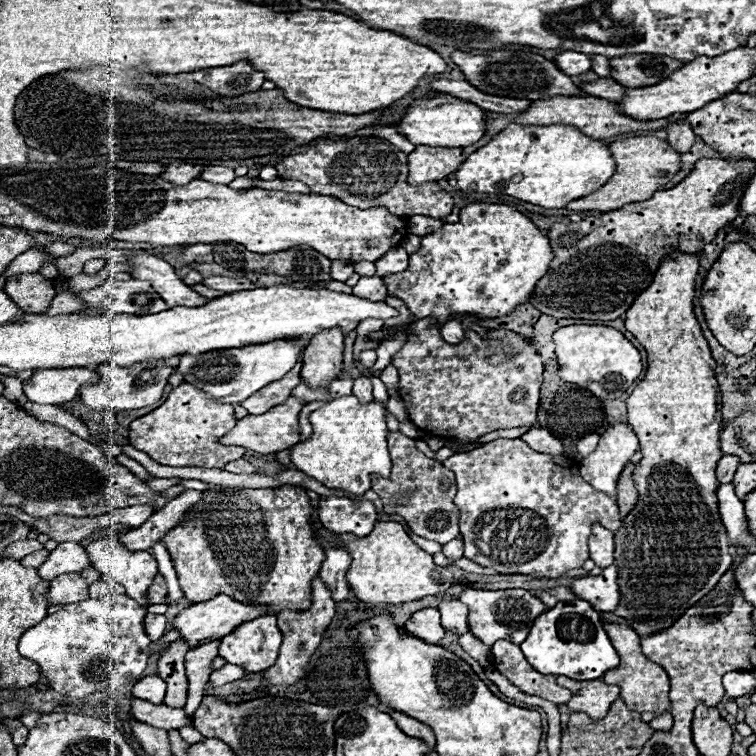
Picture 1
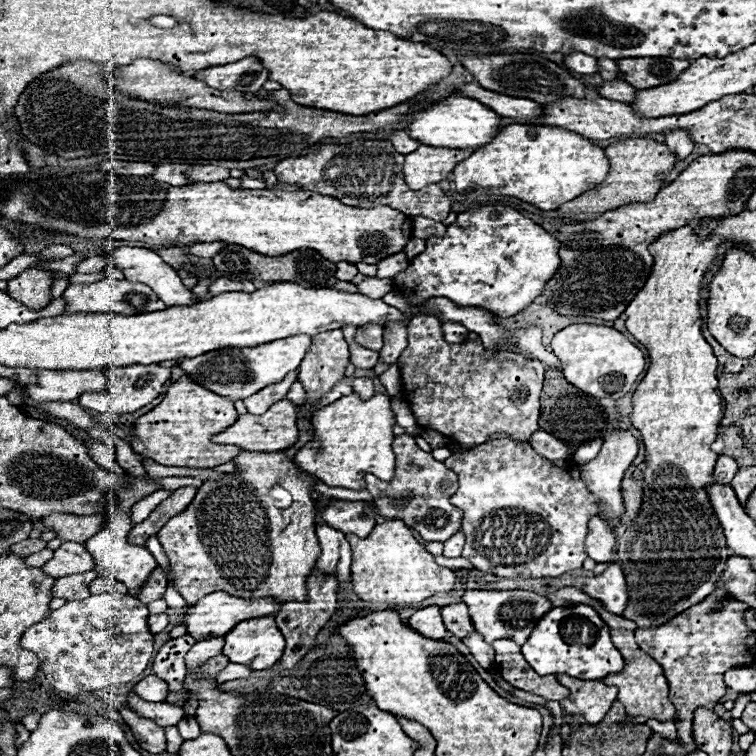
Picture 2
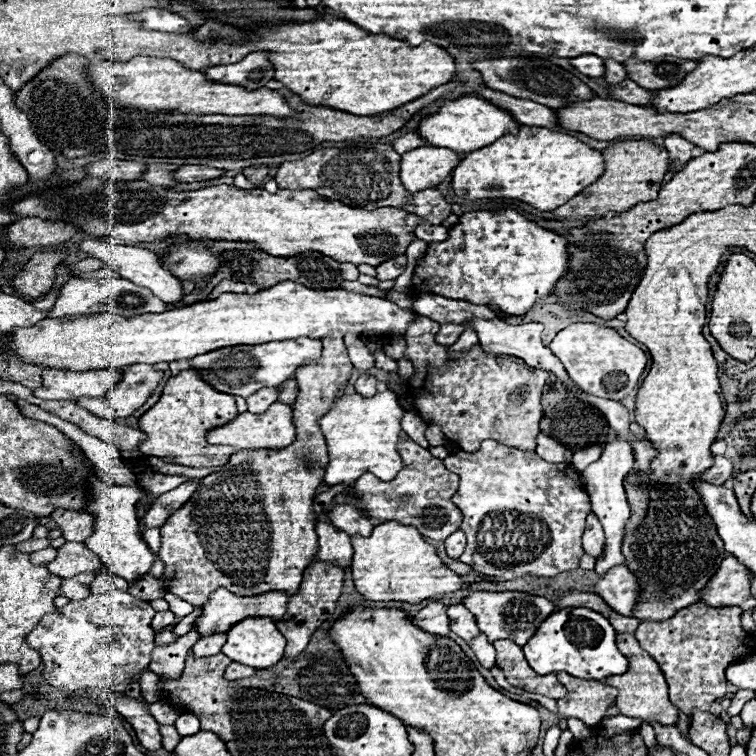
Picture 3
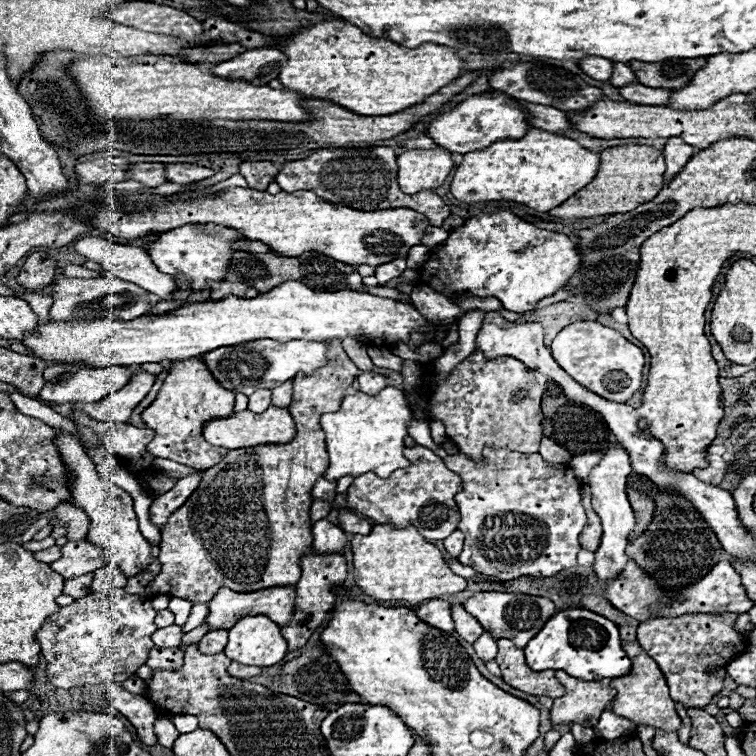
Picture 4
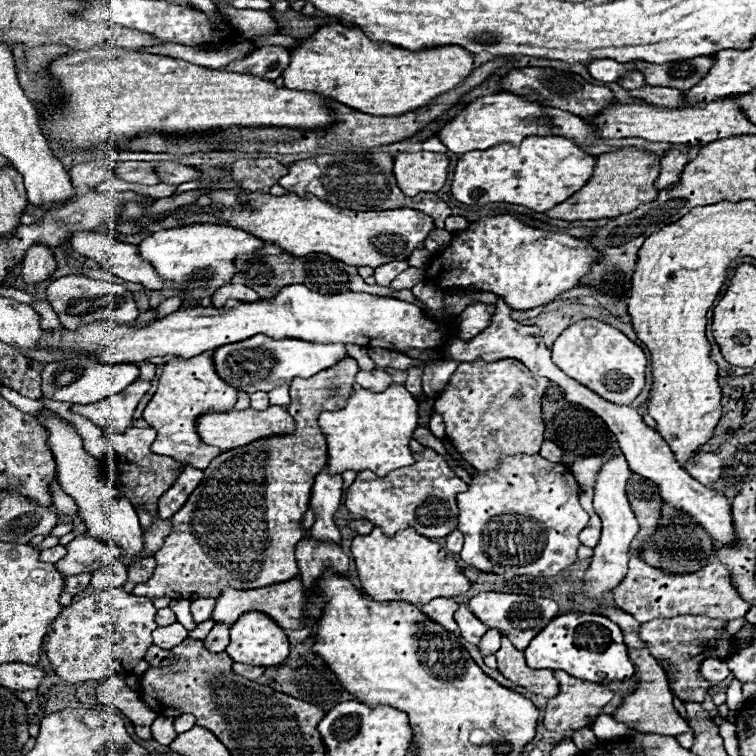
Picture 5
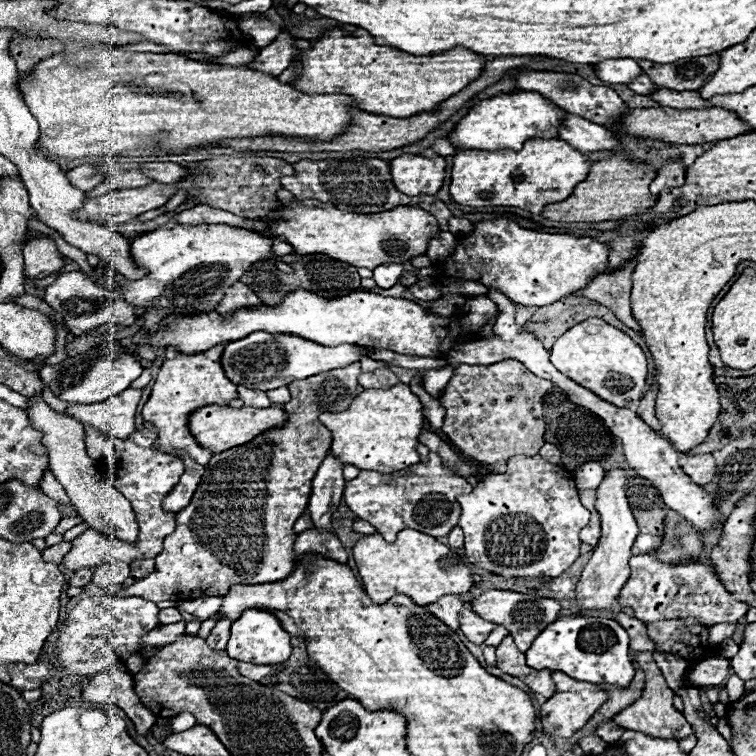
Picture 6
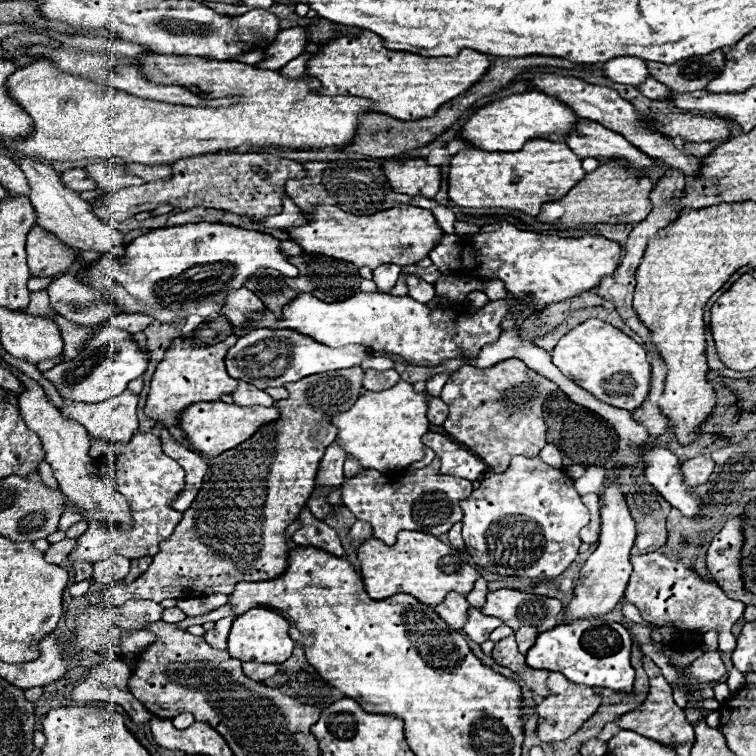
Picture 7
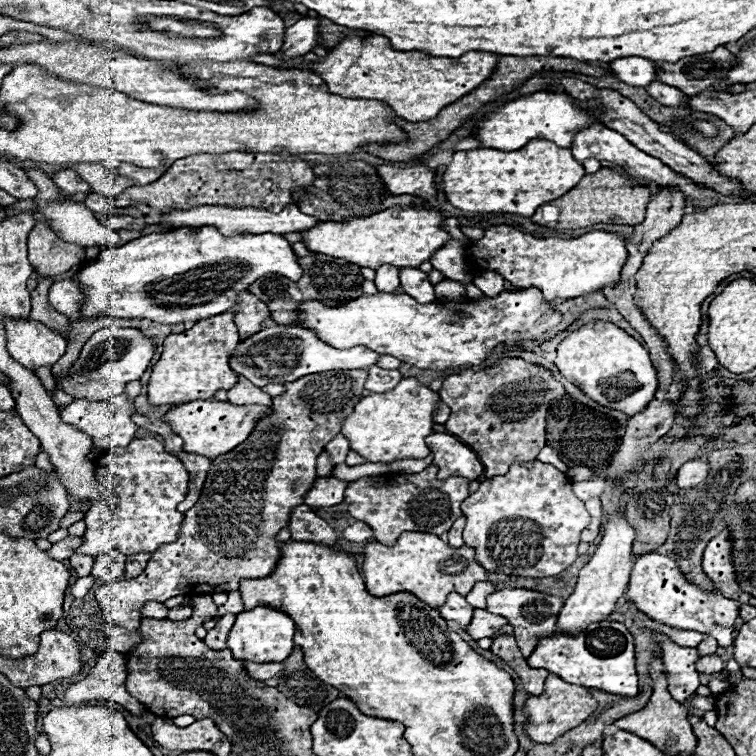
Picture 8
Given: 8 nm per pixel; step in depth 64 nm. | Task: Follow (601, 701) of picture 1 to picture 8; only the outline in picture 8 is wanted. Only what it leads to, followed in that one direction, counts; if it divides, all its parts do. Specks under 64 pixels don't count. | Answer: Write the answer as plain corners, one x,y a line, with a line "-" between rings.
550,674
544,684
544,694
530,696
524,704
524,714
528,718
528,722
524,724
524,732
532,742
550,744
558,736
566,734
568,730
584,722
594,710
596,710
596,700
590,696
588,690
584,690
584,686
572,686
564,682
560,676

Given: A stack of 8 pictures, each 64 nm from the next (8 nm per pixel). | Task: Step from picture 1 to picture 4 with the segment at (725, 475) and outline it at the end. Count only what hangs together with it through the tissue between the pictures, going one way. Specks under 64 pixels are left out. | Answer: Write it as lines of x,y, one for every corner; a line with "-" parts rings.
708,454
706,460
708,460
708,466
706,468
696,468
696,470
692,470
692,474
696,478
700,478
702,482
718,486
722,482
724,474
726,474
728,464
722,460
722,456
716,456
716,454

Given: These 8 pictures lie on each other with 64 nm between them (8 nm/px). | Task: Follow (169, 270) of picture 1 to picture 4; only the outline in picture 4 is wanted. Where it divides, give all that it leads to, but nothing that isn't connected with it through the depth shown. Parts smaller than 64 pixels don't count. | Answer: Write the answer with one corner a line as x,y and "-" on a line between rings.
82,236
74,242
74,248
78,254
86,256
88,260
94,260
98,264
104,266
106,272
112,272
116,274
118,278
124,278
128,282
134,282
136,286
160,296
162,300
170,300
172,294
176,292
176,282
174,278
170,278
168,274
162,274
154,262
150,260
148,252
144,248
138,248
138,246
130,246
130,244
116,244
112,240
106,240
102,236

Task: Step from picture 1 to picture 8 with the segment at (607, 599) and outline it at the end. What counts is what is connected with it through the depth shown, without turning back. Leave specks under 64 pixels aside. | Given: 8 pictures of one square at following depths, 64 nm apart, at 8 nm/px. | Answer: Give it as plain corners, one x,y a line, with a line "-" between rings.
650,552
636,558
626,596
636,604
638,610
648,614
652,620
658,620
660,624
714,636
716,642
724,648
730,646
734,640
732,628
734,620
738,618
740,602
732,602
730,598
724,598
720,592
704,592
702,588
690,584
678,570
676,562
668,556

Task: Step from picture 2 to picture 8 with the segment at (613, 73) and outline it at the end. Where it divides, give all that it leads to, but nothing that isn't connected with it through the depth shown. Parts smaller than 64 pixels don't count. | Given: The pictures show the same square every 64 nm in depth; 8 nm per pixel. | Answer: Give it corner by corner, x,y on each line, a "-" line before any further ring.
652,82
646,86
648,94
658,100
664,106
676,106
676,108
688,108
688,96
680,94
680,90
672,90
672,86
664,86
662,82

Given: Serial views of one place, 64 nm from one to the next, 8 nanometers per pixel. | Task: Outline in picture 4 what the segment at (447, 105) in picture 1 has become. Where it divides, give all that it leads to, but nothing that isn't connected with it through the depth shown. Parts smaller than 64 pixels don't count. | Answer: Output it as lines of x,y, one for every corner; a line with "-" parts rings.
494,94
494,96
472,96
460,102
456,108
440,114
436,120
432,120
428,128
428,136
440,144
442,148
458,154
484,150
496,140
512,138
518,140
526,134
526,130
532,130
534,126
528,122
528,112
524,112
518,104
518,100
512,100
506,94

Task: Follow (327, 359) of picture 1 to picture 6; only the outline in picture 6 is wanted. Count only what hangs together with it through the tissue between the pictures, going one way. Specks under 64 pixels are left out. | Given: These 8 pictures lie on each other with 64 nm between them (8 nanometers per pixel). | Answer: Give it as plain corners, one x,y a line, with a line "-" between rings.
352,364
352,366
340,368
340,370
328,370
328,374
316,374
312,378
304,378
300,382
298,380
296,382
290,382
288,384
288,390
290,390
292,398
290,398
290,402
284,404
286,424
284,426
278,426
278,428
270,428
270,430
258,434
256,438
252,438
244,446
236,446
236,448
230,448
226,452
214,454
210,458
208,466
206,466
206,474
204,474
198,490
192,496
192,502
184,510
180,510
176,514
176,530
168,538
164,538
164,550
154,558
156,564
154,564
152,574
140,578
130,588
118,588
118,590
114,590
110,594
122,596
122,598
126,598
128,594
136,594
140,598
148,598
148,600
154,600
154,602
162,602
162,600
176,600
178,602
178,600
194,600
194,598
204,598
204,596
224,596
224,594
228,594
230,586
234,586
234,584
264,584
264,582
276,582
276,580
286,578
292,572
292,568
294,568
294,556
296,556
294,550
292,550
294,538
296,538
296,534
292,532
292,526
304,514
304,510
308,506
308,498
310,498
310,492
312,492
312,478
314,478
320,462
328,454
330,442
332,442
332,432
324,424
320,424
318,416
324,414
324,412
342,412
342,410
346,410
350,406
352,398
356,398
356,394
358,394
358,390
356,390
358,376
360,376
360,364

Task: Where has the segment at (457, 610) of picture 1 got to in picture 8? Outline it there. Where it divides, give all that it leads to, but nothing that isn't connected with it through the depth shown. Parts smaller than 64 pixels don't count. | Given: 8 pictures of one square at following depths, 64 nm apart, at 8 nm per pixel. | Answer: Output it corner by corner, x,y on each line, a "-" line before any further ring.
476,608
474,610
474,618
472,622
468,624
468,634
474,638
474,640
480,640
480,638
488,638
488,636
494,636
502,626
506,626
506,618
502,616
496,616
496,614
490,614
488,610
480,610

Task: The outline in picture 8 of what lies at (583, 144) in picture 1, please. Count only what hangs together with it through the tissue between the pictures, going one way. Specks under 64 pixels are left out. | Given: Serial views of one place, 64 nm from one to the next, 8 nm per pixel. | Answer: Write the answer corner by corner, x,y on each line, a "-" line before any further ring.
532,140
516,152
496,148
454,152
442,186
448,202
464,212
508,212
530,218
538,206
572,190
584,174
584,168
572,158
570,148
560,148
548,140

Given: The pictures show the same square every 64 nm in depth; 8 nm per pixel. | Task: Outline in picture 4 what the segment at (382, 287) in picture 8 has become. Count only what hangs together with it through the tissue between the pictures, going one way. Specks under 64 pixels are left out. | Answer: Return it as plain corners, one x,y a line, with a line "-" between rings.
404,258
392,260
392,262
382,264
382,266
376,266
376,278
378,278
378,284
384,286
388,280
398,278
404,270
406,270
406,260
404,260

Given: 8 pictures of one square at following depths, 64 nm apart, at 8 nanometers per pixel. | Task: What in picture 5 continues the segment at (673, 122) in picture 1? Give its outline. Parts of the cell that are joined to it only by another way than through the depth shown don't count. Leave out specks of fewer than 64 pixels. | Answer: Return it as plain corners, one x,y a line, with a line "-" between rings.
674,146
672,150
668,150
666,156
662,156
660,176
654,182
656,190
662,190
666,186
672,186
672,184
680,182
680,174
682,174
684,166
688,164
688,152
684,148
686,146

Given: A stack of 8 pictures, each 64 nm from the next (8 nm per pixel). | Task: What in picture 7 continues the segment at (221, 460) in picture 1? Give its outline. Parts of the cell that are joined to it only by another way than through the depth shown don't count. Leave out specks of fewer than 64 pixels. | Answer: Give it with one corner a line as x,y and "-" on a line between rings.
218,316
212,322
204,322
200,324
200,328
212,328
216,332
228,332
228,336
222,342
216,342
212,346
198,346
194,344
194,340
190,336
184,338
176,338
174,344
166,350
162,362
158,362
154,376
150,380
150,392
148,392
148,400
146,400
146,416
154,418
158,422
162,422
170,434
184,446
188,446
182,430
178,428
178,414
180,410
184,410
186,406
194,404
194,402
216,402
220,400
222,394
232,394
238,386
236,378
230,378
224,366
224,356
226,352
236,344
238,336
232,334
234,326
228,322
228,318

